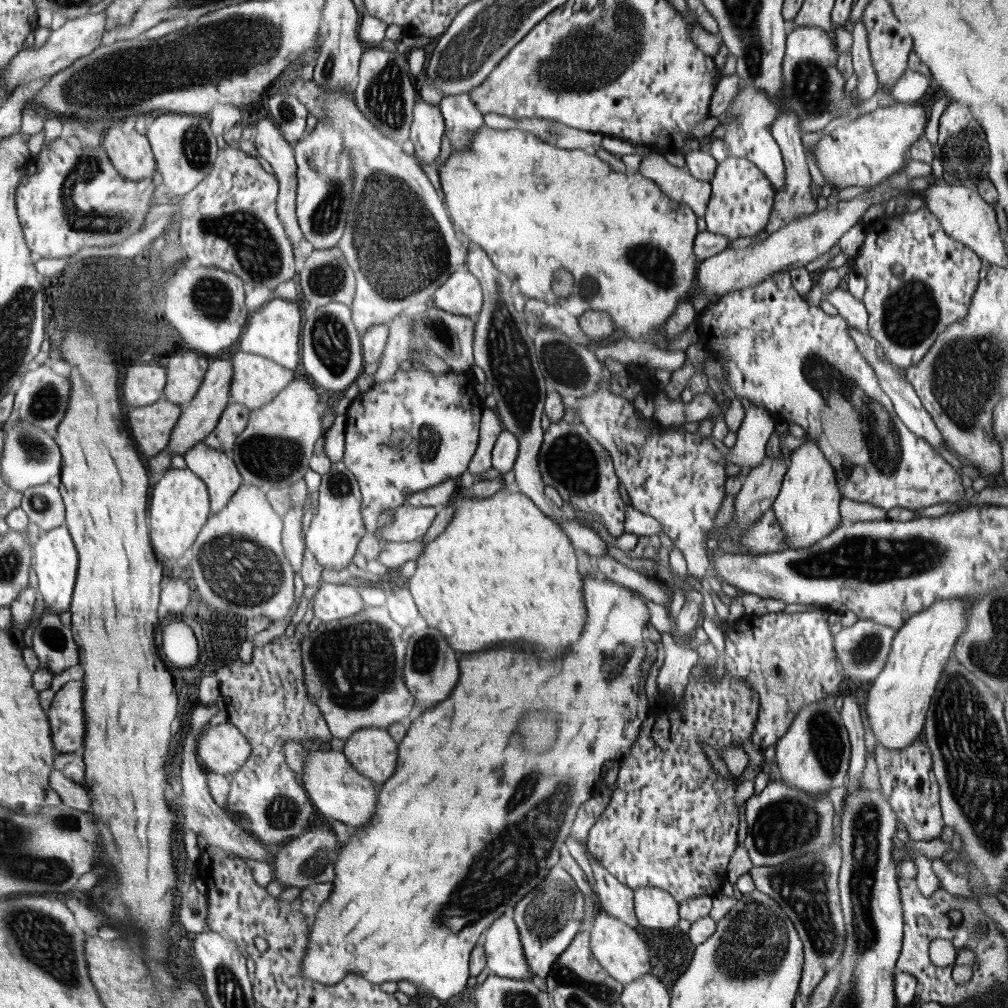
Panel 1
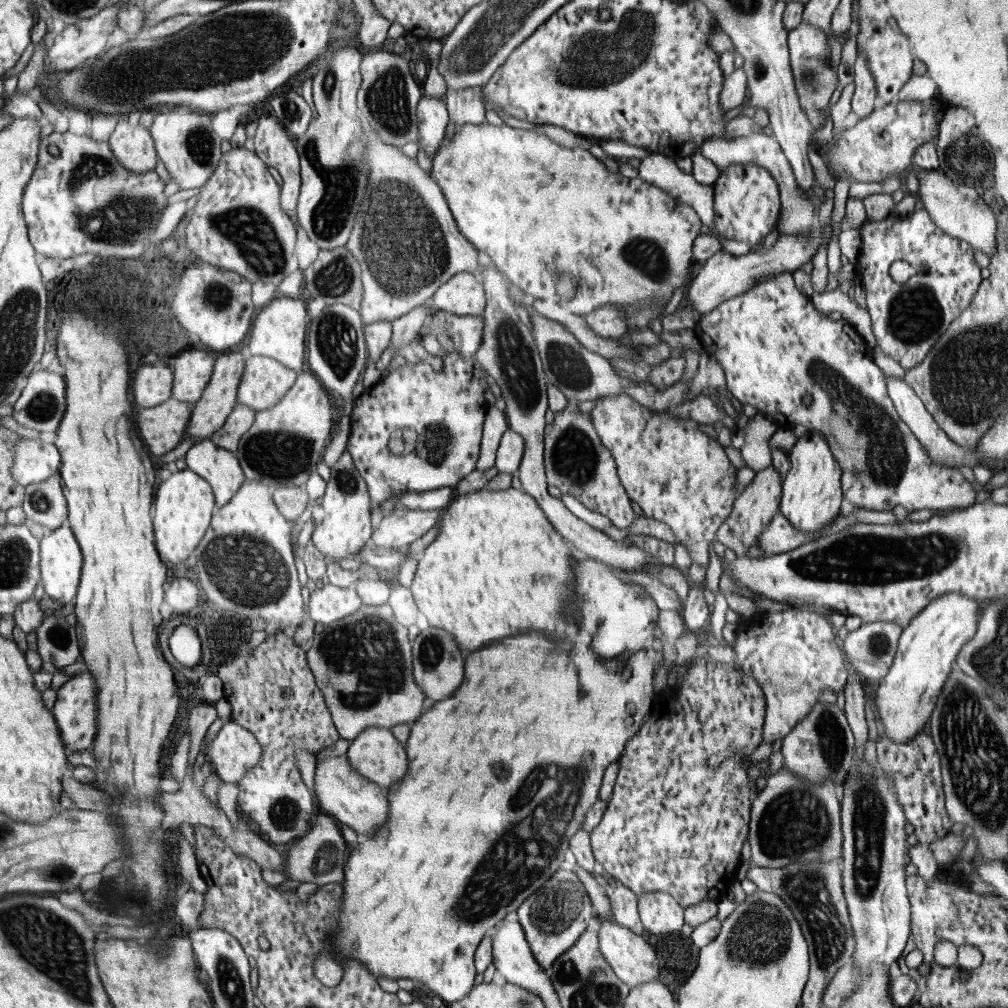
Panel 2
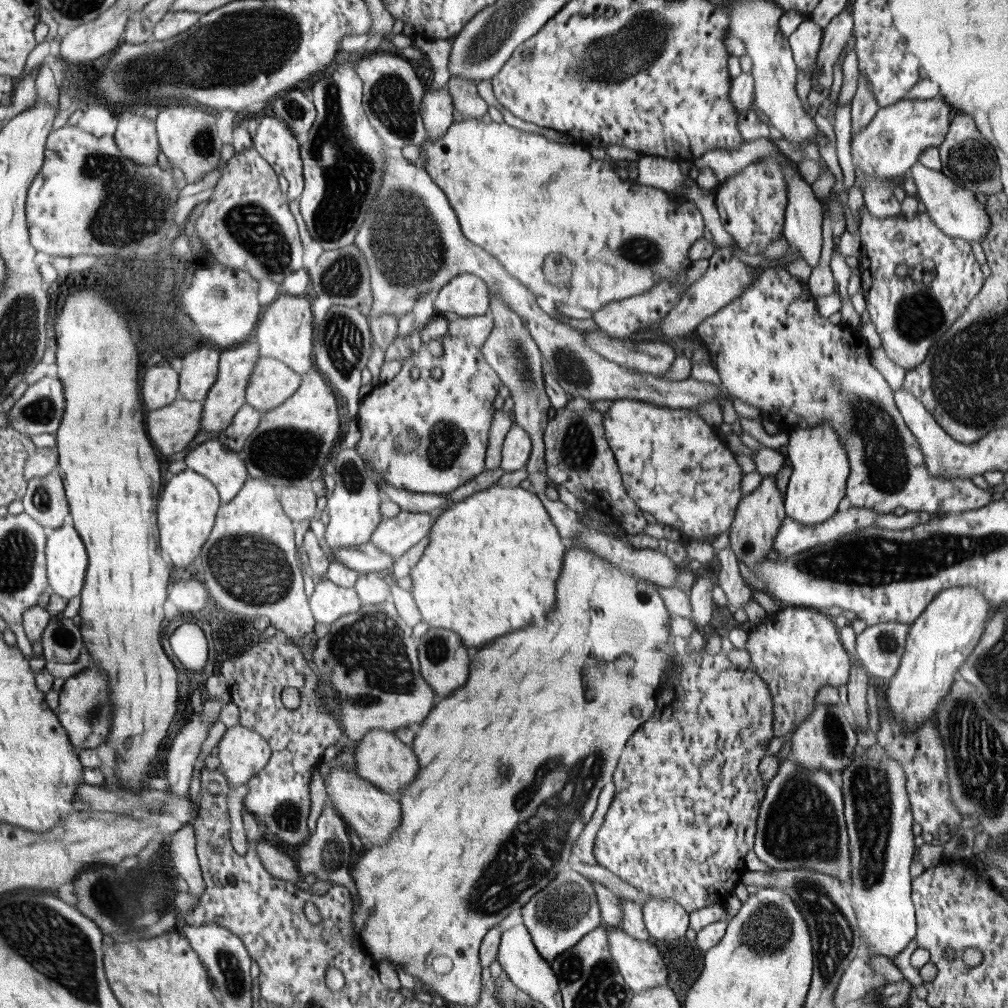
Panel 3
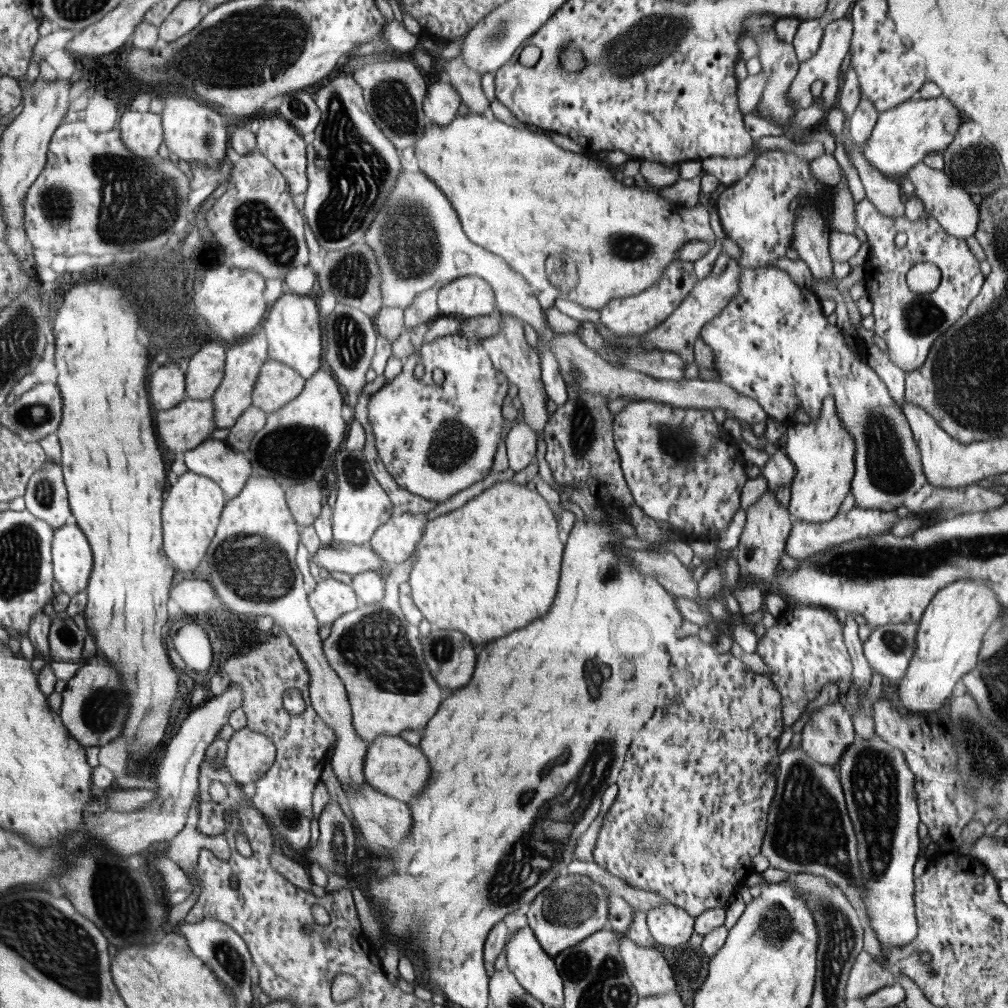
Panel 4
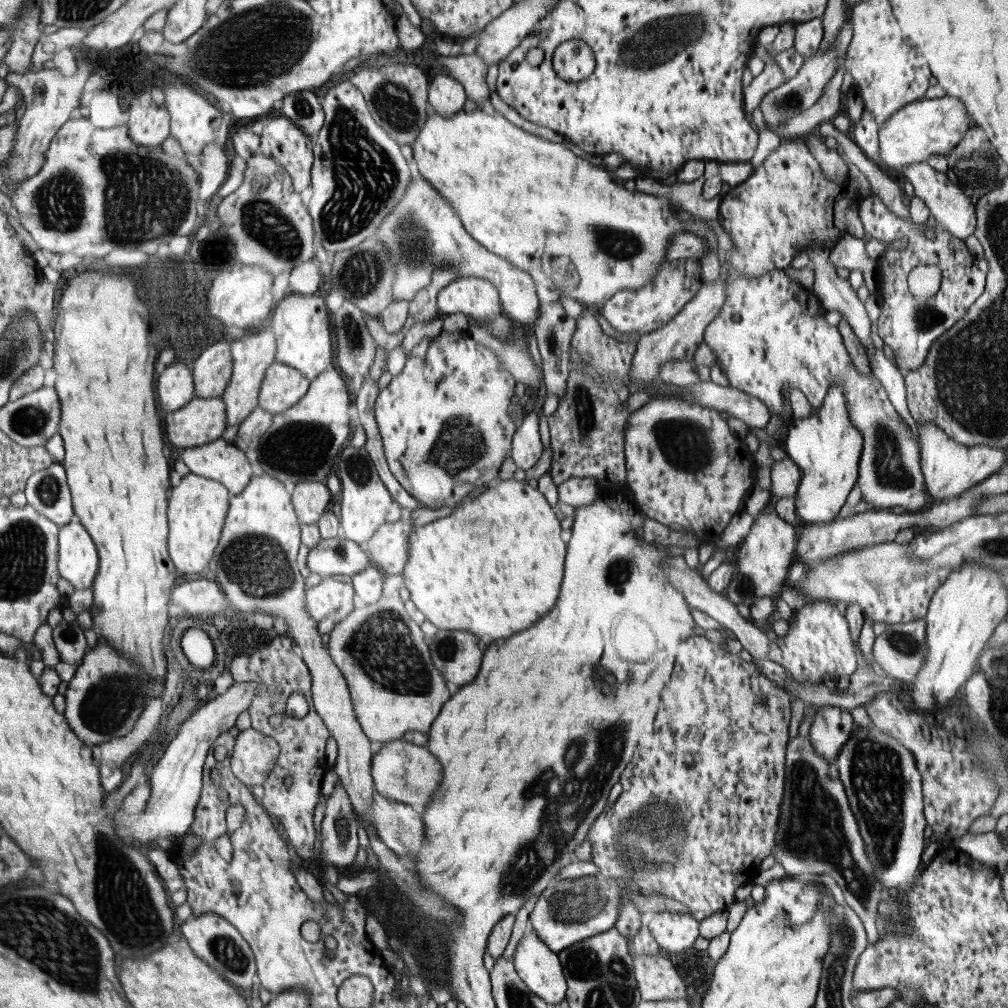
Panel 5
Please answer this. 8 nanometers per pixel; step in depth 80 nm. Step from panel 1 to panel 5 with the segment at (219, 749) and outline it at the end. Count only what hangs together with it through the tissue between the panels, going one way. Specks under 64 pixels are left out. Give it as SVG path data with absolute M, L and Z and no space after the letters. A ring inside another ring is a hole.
M252 727L242 731L236 740L231 771L249 788L264 785L279 761L281 746L274 737Z

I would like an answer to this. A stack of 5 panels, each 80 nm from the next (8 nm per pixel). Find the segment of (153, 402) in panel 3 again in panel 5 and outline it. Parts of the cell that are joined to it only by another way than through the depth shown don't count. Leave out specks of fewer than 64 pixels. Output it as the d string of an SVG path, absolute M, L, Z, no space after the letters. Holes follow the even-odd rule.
M173 362L160 373L159 400L166 413L181 410L195 397L195 378L186 364Z

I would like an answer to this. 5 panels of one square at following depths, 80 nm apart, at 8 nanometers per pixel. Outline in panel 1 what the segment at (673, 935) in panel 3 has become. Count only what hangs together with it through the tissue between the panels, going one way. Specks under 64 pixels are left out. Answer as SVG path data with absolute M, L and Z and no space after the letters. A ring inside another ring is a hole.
M654 887L634 891L635 913L640 926L646 928L674 928L680 920L679 902L669 893Z

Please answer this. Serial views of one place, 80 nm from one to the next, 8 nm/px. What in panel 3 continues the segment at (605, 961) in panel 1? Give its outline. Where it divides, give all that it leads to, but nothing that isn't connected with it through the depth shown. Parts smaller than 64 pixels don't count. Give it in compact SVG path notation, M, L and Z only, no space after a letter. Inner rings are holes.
M607 927L607 933L613 961L634 993L667 986L668 970L653 941L638 940L620 927Z

